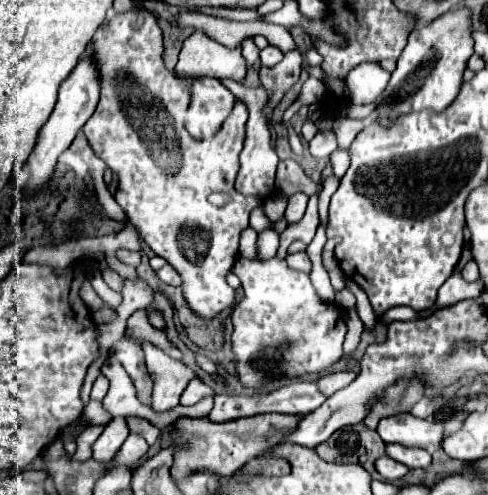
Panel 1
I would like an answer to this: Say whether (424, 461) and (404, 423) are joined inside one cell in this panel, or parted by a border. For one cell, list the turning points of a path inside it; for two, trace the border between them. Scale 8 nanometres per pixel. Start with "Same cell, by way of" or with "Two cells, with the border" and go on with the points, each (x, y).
Two cells, with the border (387, 444), (398, 444), (404, 446), (405, 448), (420, 448), (427, 450), (431, 449), (432, 451)

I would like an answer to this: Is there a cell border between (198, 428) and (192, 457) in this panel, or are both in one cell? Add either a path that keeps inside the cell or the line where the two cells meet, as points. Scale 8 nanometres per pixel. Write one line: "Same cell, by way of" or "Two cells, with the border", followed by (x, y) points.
Same cell, by way of (197, 443)

